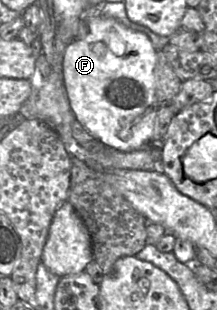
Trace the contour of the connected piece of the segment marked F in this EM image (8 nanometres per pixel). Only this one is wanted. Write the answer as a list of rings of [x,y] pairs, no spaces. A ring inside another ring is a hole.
[[[95,16],[87,21],[88,33],[81,40],[71,41],[65,48],[63,56],[63,77],[64,85],[69,98],[70,106],[76,119],[84,126],[84,128],[105,146],[122,152],[131,152],[142,147],[148,147],[151,144],[156,113],[158,106],[155,99],[155,66],[157,62],[157,51],[153,47],[150,39],[144,33],[134,31],[114,18]]]

